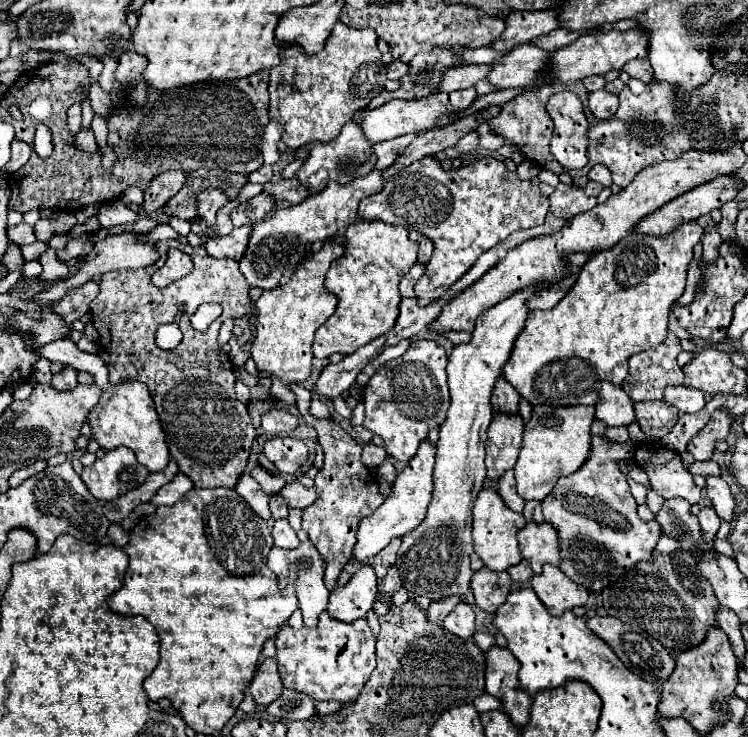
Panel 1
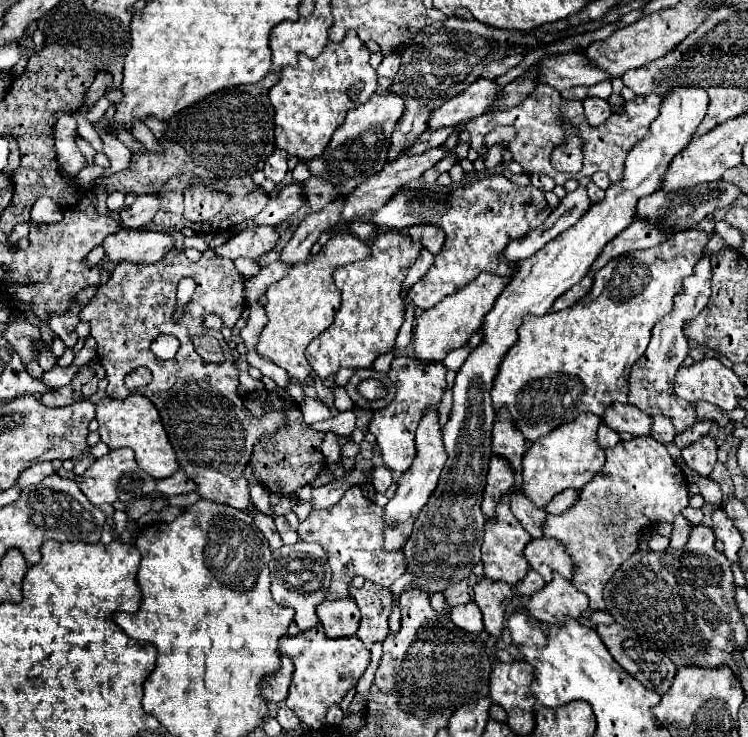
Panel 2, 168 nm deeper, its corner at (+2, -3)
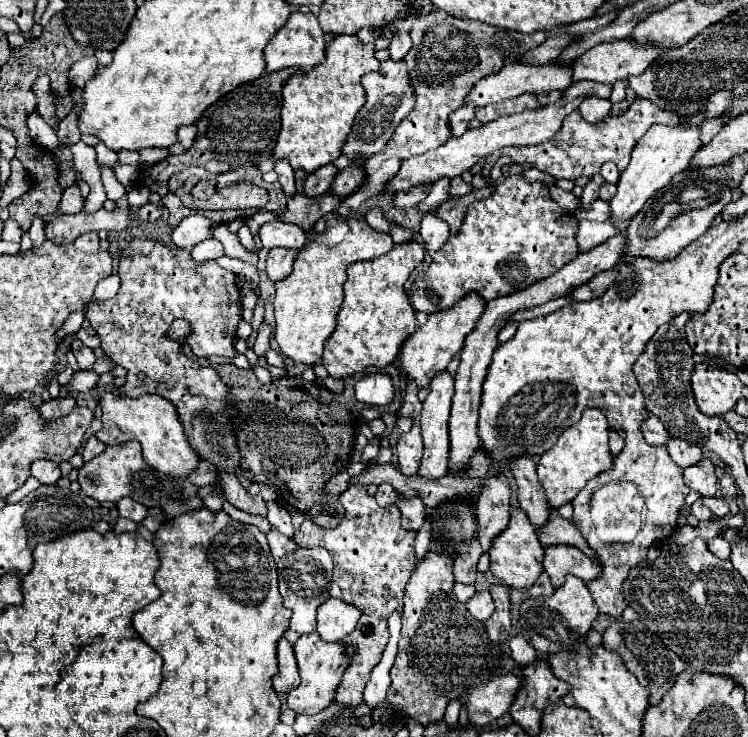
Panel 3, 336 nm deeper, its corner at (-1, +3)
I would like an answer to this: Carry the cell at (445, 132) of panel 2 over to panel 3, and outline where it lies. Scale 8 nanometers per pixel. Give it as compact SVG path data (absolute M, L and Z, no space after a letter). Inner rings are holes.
M464 105L450 115L450 133L452 137L460 137L468 129L468 121L474 119L474 105Z

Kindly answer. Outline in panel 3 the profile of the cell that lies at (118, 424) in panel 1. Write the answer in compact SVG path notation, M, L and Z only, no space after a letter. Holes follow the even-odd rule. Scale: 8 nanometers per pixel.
M104 391L100 397L102 407L102 429L96 433L96 437L106 445L118 445L126 443L130 439L138 439L142 445L144 461L172 477L186 477L190 471L196 469L200 457L190 447L188 439L184 437L184 429L178 421L176 409L170 401L158 397L158 395L142 395L138 399L130 399L124 395L116 395L112 391Z

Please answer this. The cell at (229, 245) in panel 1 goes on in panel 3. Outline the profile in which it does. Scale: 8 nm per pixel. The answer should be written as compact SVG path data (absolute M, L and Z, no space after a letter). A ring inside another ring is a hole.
M284 221L264 223L258 229L258 237L260 237L260 243L264 249L274 249L274 247L302 249L306 245L304 231L298 225L284 223Z

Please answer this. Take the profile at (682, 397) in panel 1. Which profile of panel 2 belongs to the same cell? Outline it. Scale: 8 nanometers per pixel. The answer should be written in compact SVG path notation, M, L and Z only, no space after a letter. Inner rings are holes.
M695 403L695 411L699 415L699 421L713 421L719 429L725 429L725 425L731 423L731 417L711 403Z

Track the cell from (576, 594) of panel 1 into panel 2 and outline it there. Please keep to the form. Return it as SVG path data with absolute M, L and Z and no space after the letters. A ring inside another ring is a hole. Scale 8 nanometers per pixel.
M553 575L553 581L537 591L525 611L539 623L559 625L567 617L579 619L589 609L589 599L585 593L575 589L565 577Z

